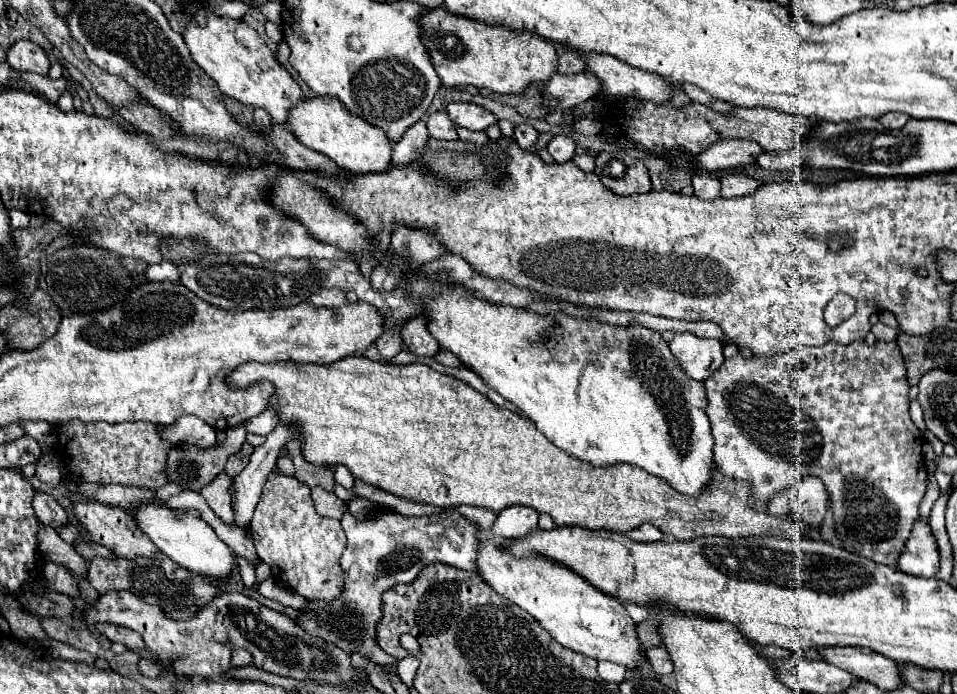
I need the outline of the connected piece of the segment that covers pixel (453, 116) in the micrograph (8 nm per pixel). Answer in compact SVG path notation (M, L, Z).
M452 102L448 104L446 112L454 124L474 132L484 132L488 126L498 122L498 118L490 110L468 102Z

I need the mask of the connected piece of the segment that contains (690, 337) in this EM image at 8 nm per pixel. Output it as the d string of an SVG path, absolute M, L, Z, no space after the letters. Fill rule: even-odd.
M692 332L676 334L670 342L670 350L694 380L706 380L710 372L716 372L724 364L722 342L698 338Z

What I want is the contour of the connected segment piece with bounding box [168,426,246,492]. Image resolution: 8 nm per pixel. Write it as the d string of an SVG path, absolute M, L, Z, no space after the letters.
M234 426L226 432L222 446L194 448L190 444L178 444L168 454L168 480L182 484L188 490L200 490L204 484L214 480L234 452L246 442L246 428Z

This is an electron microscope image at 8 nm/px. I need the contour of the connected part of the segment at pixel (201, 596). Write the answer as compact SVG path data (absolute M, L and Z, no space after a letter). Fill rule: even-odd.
M168 556L160 560L124 560L124 558L114 558L114 560L104 560L104 558L94 558L90 560L88 566L88 578L92 588L98 594L106 594L108 590L128 590L140 596L142 600L150 604L162 604L166 612L172 618L190 618L196 614L196 610L212 600L214 594L218 594L216 584L222 584L212 578L204 578L198 574L188 572L186 568L180 568L174 564Z

